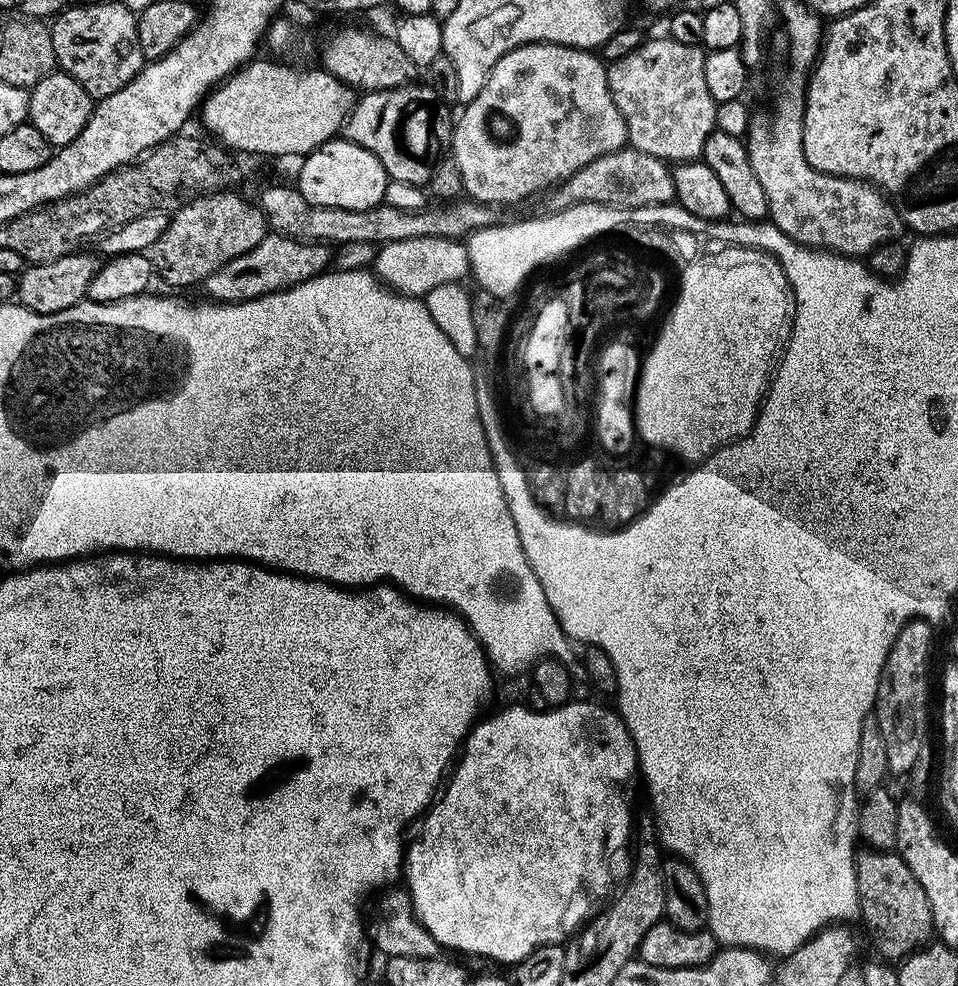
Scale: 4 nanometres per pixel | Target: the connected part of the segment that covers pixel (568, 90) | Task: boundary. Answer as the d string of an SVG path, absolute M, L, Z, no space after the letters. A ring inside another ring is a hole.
M523 44L510 50L492 67L482 90L463 107L464 113L454 120L450 156L462 174L464 192L479 204L516 204L543 188L563 184L594 158L628 144L628 127L610 94L605 61L582 48Z

